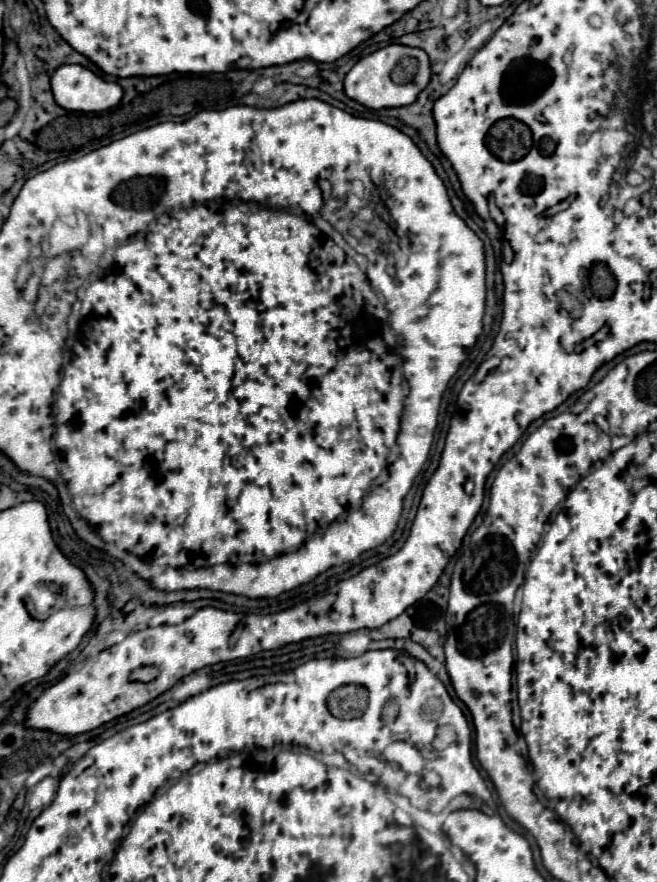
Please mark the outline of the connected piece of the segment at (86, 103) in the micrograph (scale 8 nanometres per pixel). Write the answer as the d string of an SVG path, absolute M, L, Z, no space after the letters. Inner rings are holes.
M62 65L52 75L52 93L56 103L68 111L100 113L116 107L124 89L82 65Z

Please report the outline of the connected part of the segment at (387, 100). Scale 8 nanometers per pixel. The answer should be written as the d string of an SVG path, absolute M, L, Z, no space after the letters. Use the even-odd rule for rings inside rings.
M388 45L362 57L350 69L350 73L344 79L344 91L350 99L370 109L402 107L414 103L418 93L428 85L428 81L430 81L430 59L426 51L406 45Z

